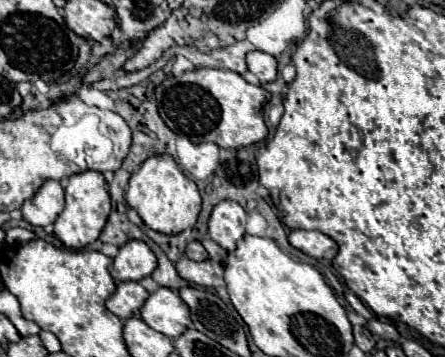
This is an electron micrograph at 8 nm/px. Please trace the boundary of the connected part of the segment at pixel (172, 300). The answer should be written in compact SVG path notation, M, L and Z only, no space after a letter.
M159 287L149 295L141 307L141 317L151 329L167 335L169 339L179 337L185 329L191 327L187 303L167 287Z

